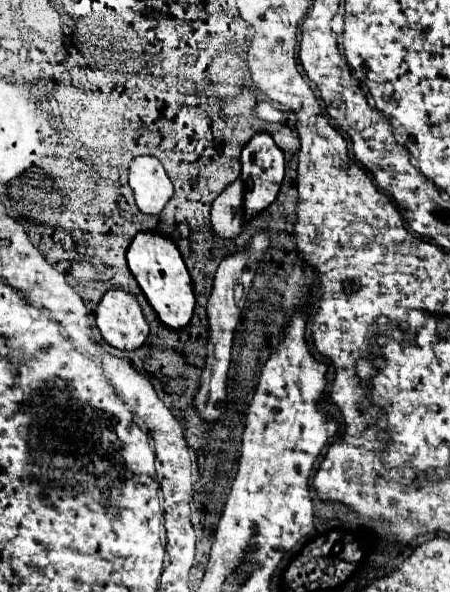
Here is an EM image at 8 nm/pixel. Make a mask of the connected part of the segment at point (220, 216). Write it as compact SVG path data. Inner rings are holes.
M238 178L212 204L212 230L220 238L234 238L244 224L244 184Z

